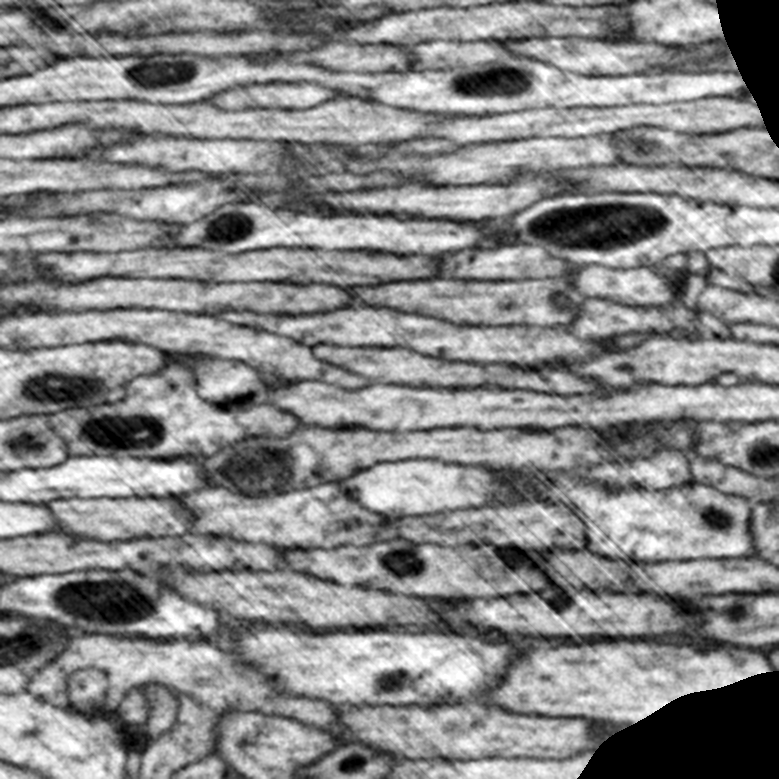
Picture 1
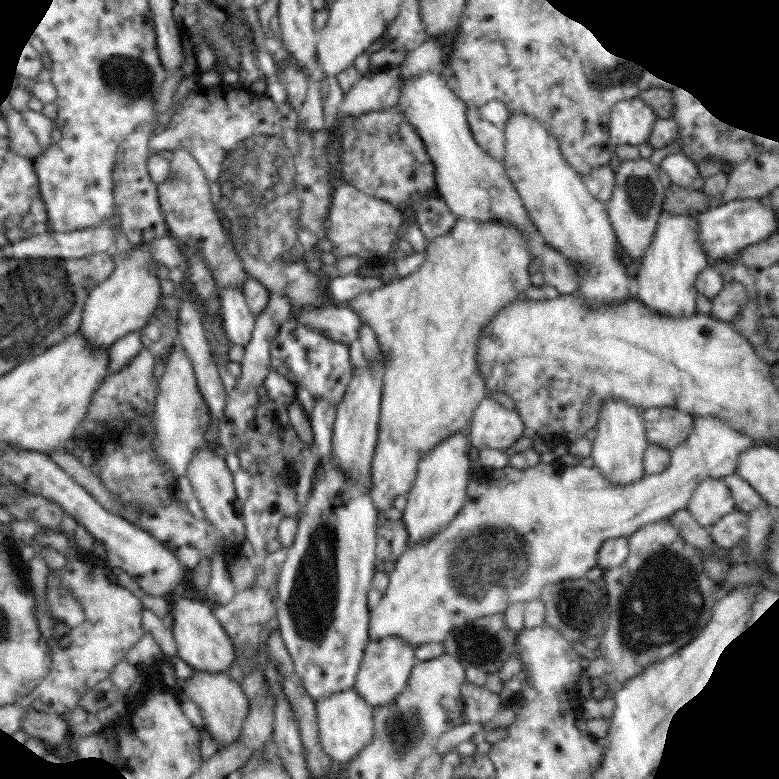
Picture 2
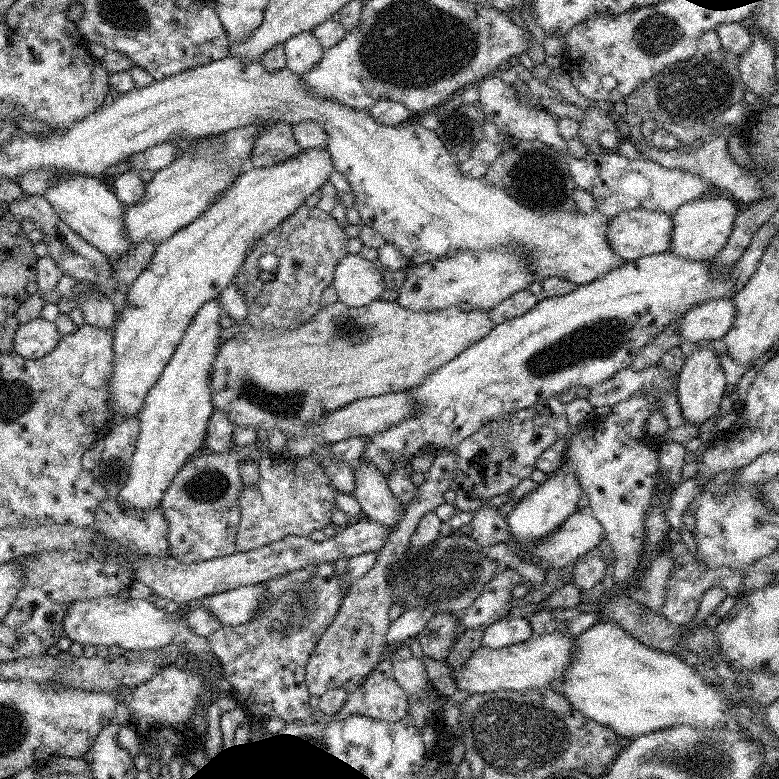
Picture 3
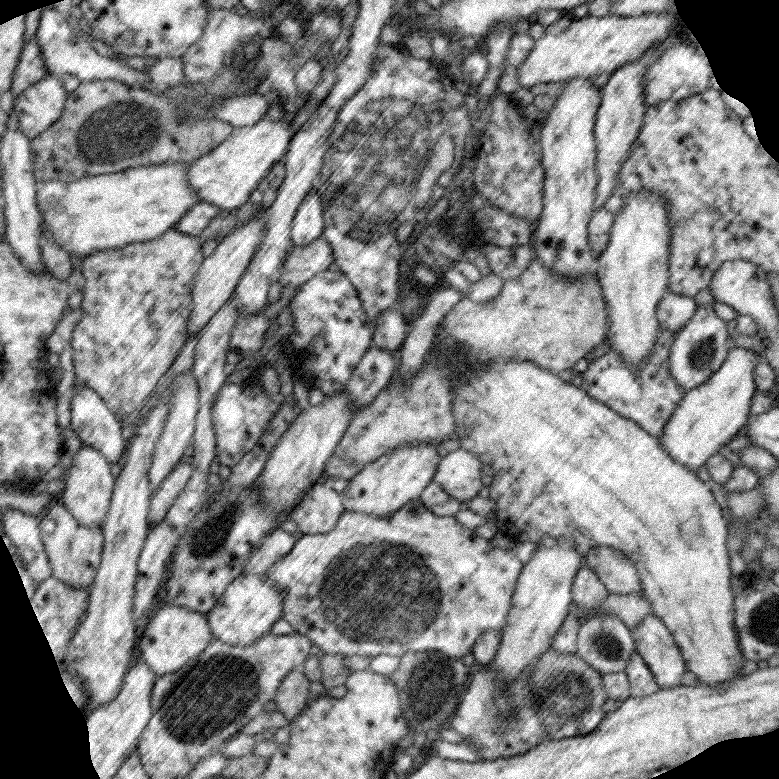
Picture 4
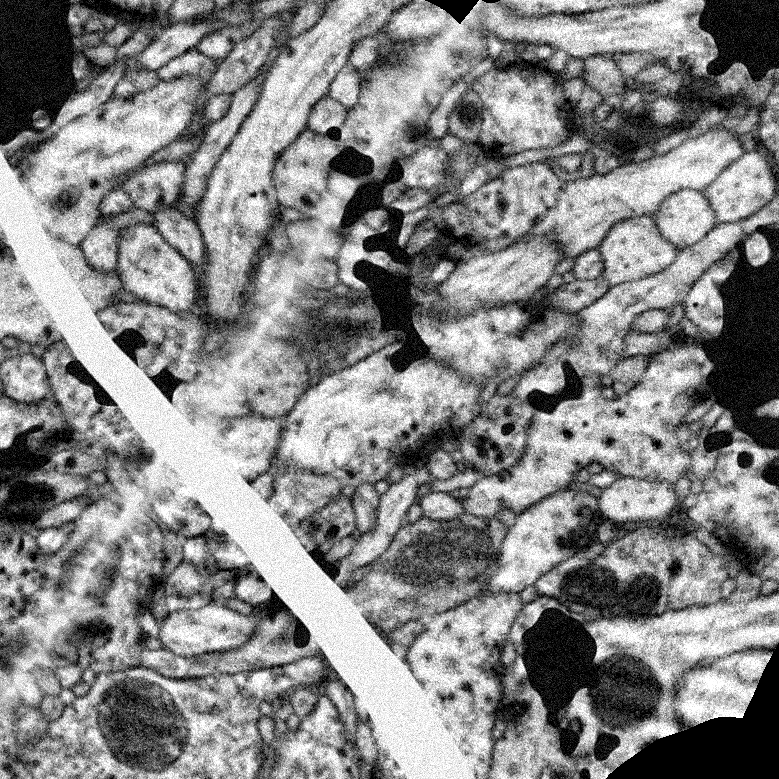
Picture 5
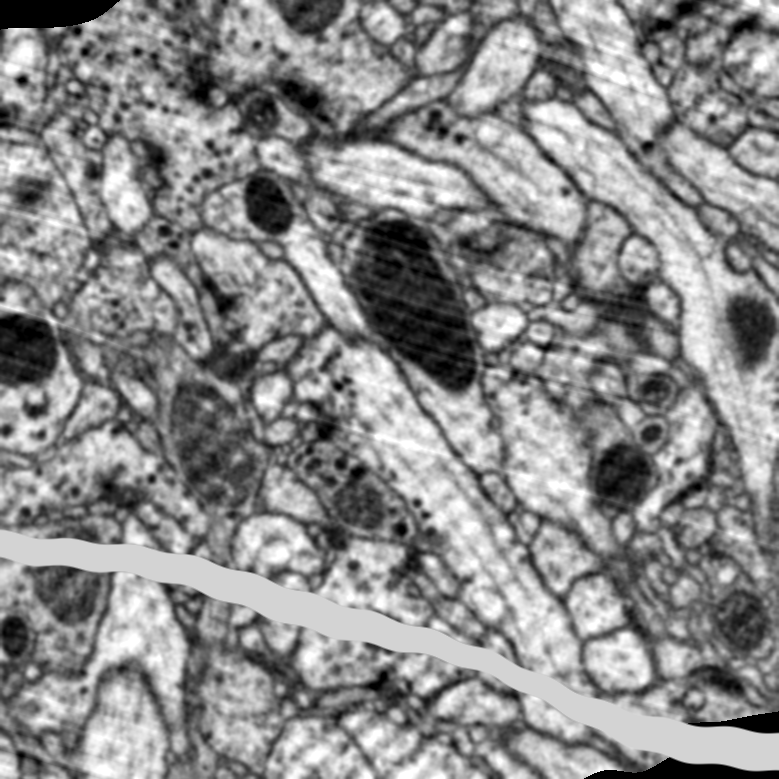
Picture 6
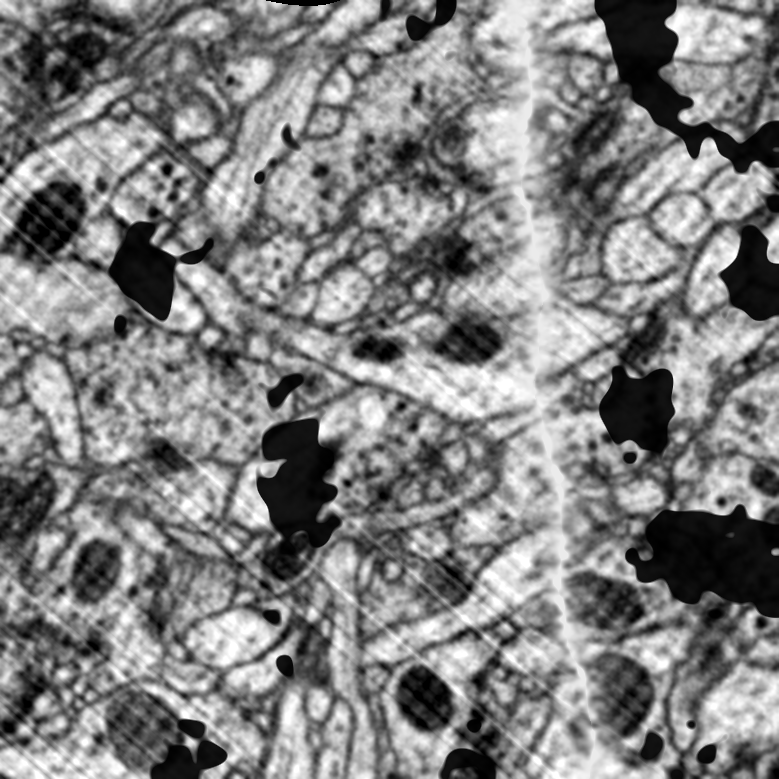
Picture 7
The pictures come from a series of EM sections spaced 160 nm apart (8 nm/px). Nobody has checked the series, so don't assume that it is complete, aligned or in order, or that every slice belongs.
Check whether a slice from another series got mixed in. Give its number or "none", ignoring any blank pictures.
1

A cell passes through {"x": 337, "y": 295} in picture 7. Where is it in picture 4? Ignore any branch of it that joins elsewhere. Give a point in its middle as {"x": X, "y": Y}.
{"x": 458, "y": 473}

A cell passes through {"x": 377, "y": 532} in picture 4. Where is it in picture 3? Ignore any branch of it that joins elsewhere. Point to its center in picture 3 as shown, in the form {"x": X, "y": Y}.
{"x": 405, "y": 184}

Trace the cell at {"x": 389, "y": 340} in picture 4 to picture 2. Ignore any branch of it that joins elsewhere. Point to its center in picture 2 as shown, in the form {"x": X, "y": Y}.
{"x": 340, "y": 324}

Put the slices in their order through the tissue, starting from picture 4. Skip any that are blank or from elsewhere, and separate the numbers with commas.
4, 2, 3, 6, 5, 7

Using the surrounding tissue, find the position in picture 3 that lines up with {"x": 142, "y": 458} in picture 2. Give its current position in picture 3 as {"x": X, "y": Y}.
{"x": 583, "y": 558}

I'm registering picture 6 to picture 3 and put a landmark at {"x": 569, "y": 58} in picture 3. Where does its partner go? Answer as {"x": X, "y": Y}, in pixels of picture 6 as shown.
{"x": 751, "y": 496}

